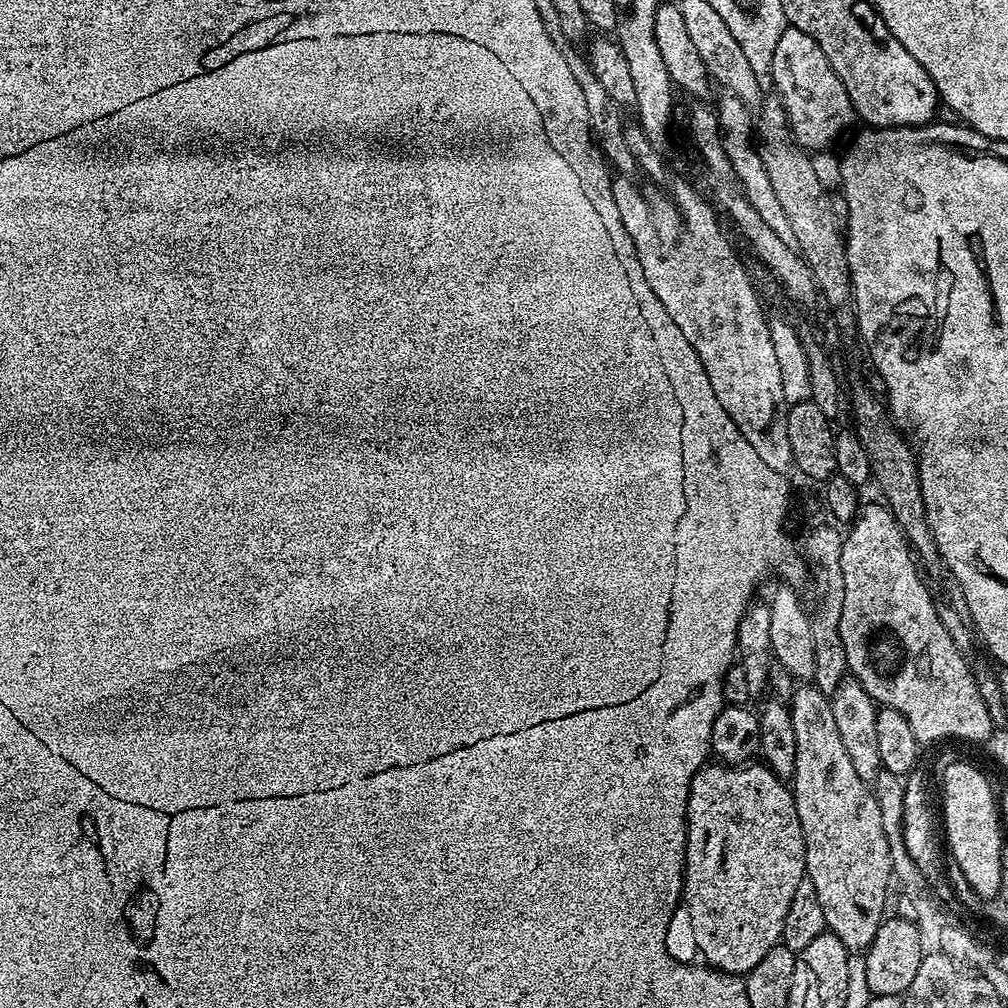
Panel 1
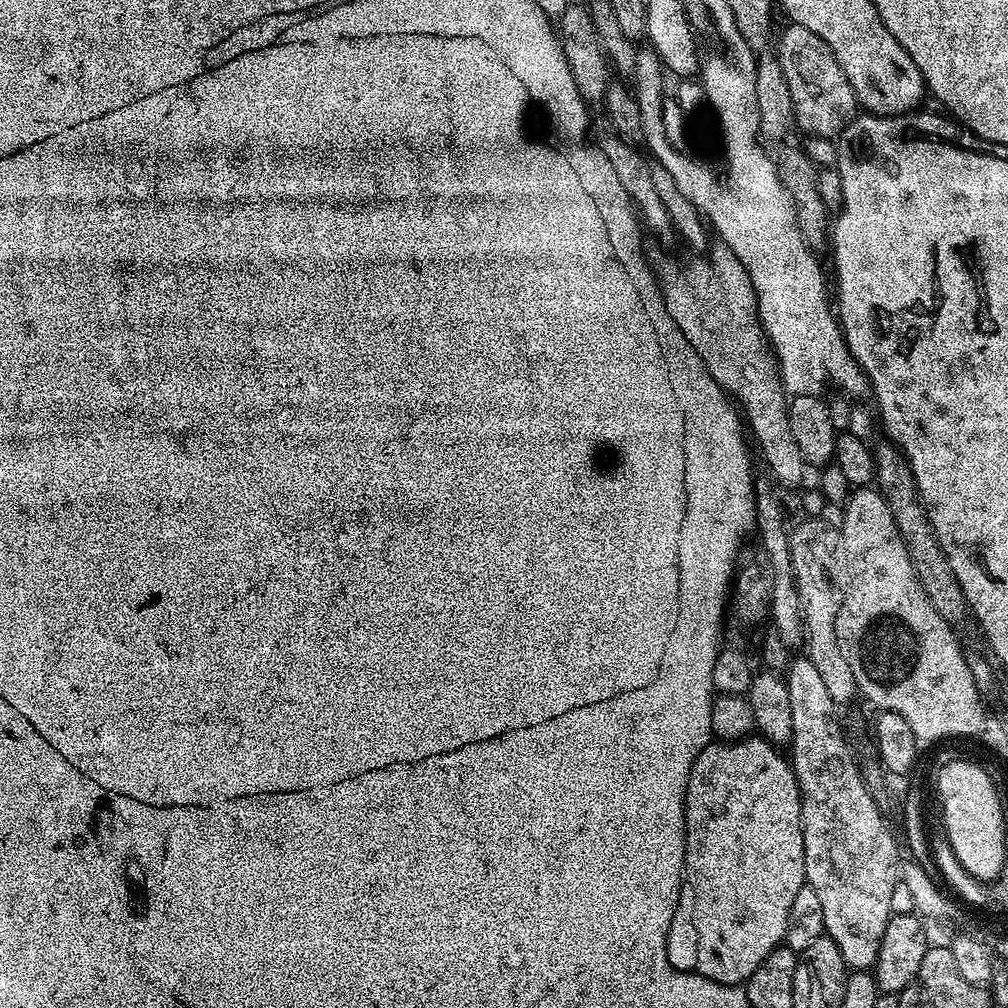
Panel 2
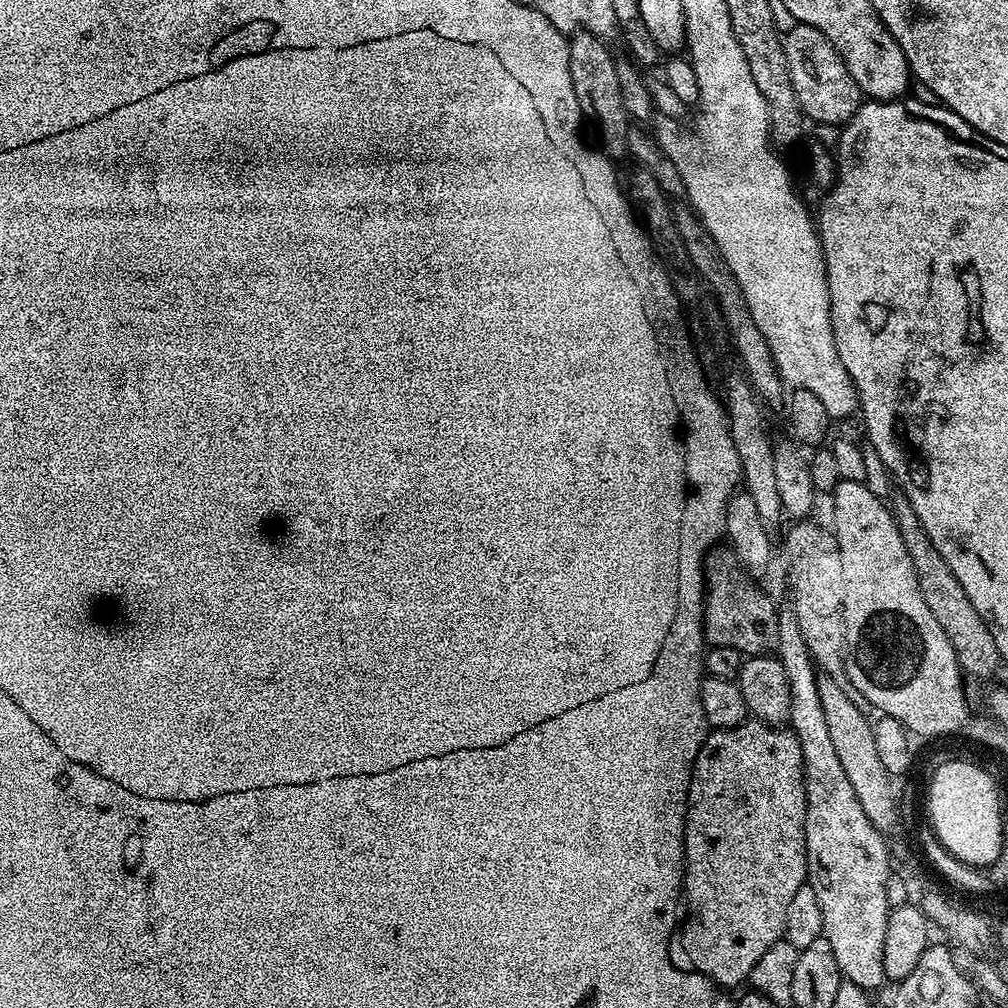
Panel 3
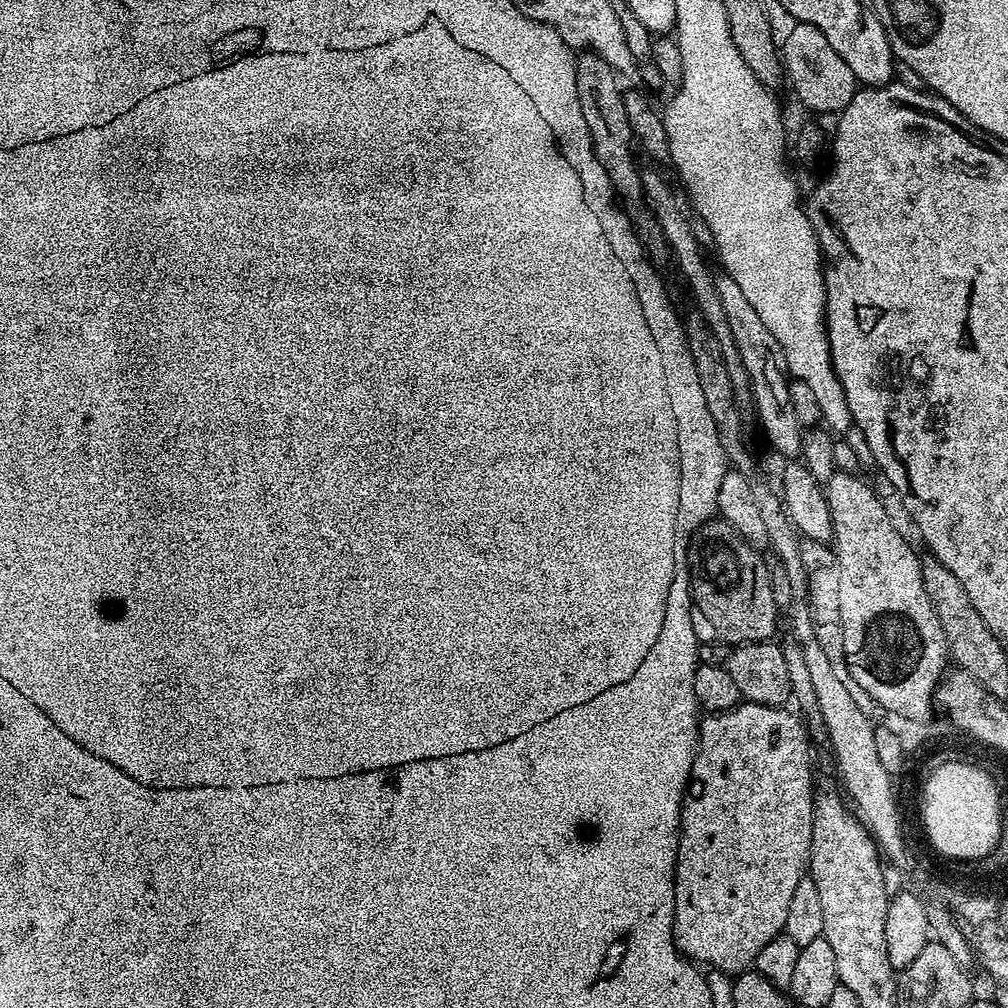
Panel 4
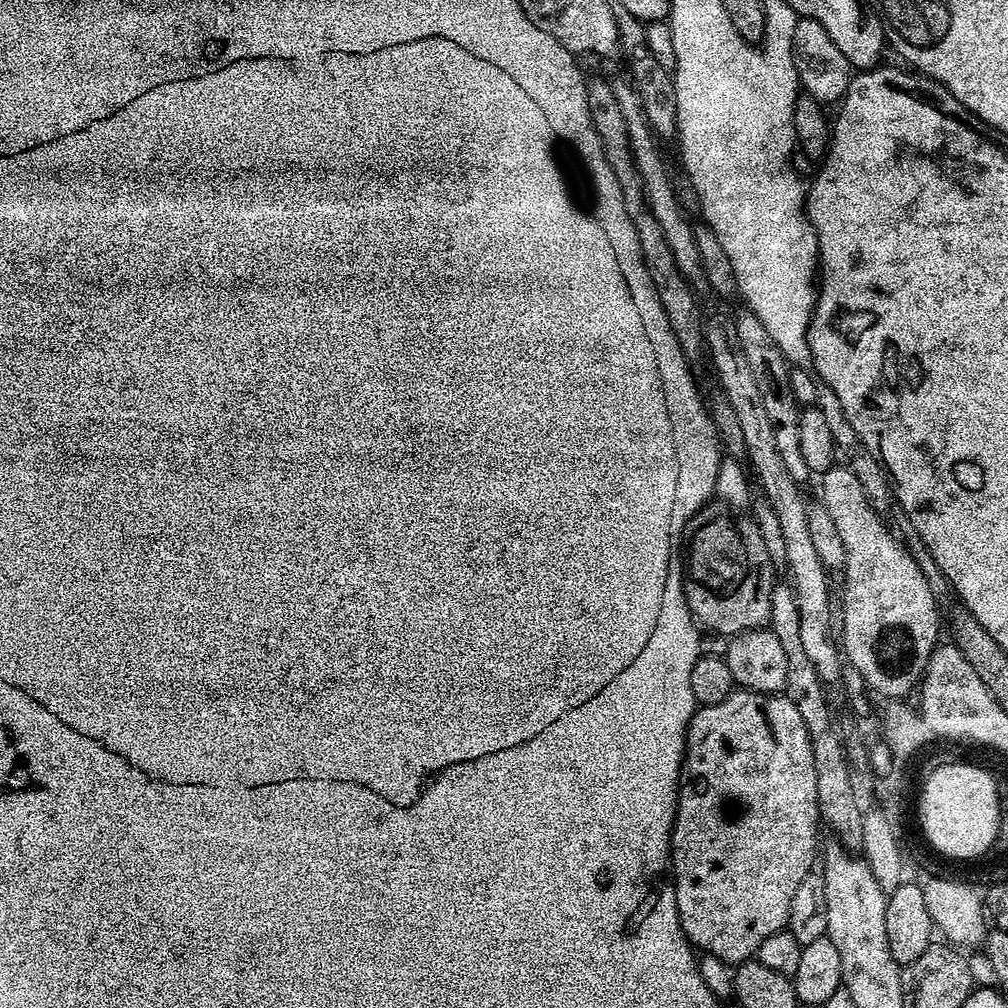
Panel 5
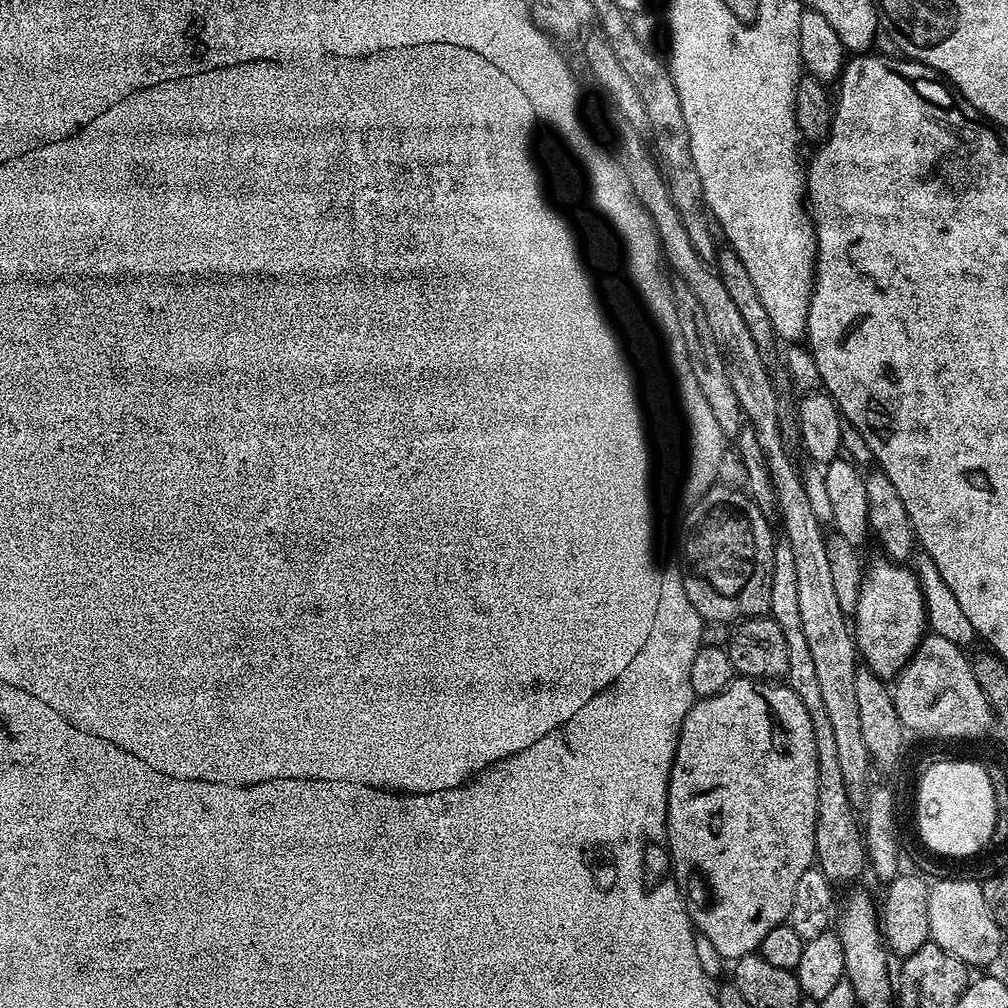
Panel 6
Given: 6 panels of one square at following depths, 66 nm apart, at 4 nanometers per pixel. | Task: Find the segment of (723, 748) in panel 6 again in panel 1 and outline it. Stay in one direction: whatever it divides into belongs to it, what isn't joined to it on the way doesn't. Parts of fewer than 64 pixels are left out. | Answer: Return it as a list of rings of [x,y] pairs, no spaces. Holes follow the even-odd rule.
[[[708,762],[703,768],[698,769],[694,774],[694,778],[690,782],[690,794],[688,795],[688,837],[686,838],[686,854],[684,855],[684,891],[683,895],[688,900],[688,920],[692,923],[692,936],[696,939],[696,948],[704,955],[705,965],[711,966],[718,972],[729,972],[731,976],[744,976],[750,970],[754,970],[754,966],[758,966],[758,962],[762,962],[762,958],[766,958],[766,954],[770,954],[770,950],[774,945],[781,943],[782,926],[786,918],[786,910],[790,910],[790,902],[794,898],[794,890],[798,890],[798,882],[802,882],[806,878],[804,867],[806,866],[806,846],[804,845],[804,835],[802,834],[802,822],[798,822],[798,810],[796,809],[796,800],[792,797],[791,787],[783,779],[780,779],[768,768],[763,762],[749,762],[739,766],[729,766],[723,762]]]

